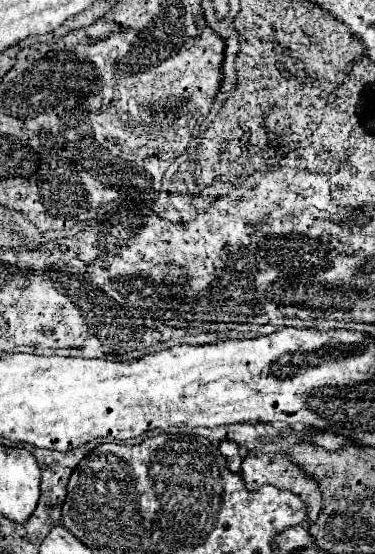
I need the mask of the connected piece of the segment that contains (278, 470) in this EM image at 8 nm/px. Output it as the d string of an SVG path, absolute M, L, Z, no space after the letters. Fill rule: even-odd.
M249 454L243 460L241 476L245 478L247 490L259 490L263 484L271 484L281 490L289 490L297 494L307 508L307 520L303 526L309 530L317 522L317 514L321 510L321 492L317 490L313 478L301 474L285 454Z

